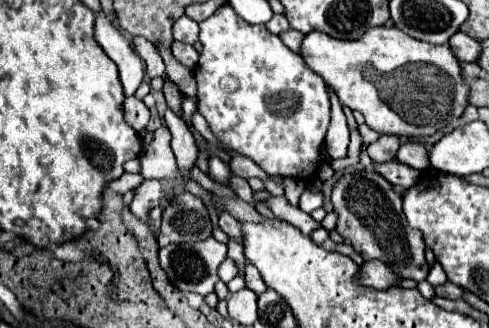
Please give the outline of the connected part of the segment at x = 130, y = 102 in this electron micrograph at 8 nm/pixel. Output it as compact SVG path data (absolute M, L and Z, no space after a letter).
M135 96L125 98L123 106L125 106L125 120L127 120L127 124L133 126L137 132L145 130L147 122L149 122L149 108L141 100L137 100Z

